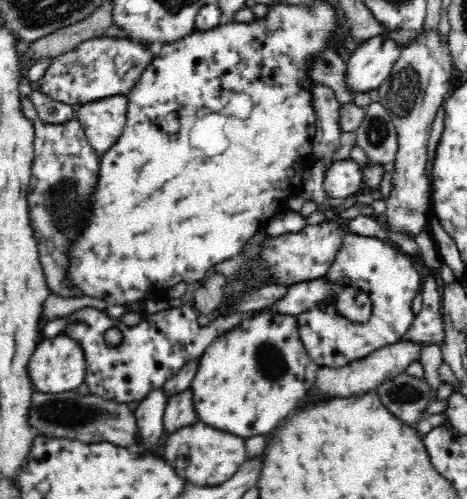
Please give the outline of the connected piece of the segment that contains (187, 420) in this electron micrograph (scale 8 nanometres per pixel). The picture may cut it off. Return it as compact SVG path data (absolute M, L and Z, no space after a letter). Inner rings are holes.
M190 389L167 399L163 411L163 429L166 433L176 433L182 427L188 427L198 421L191 400Z

